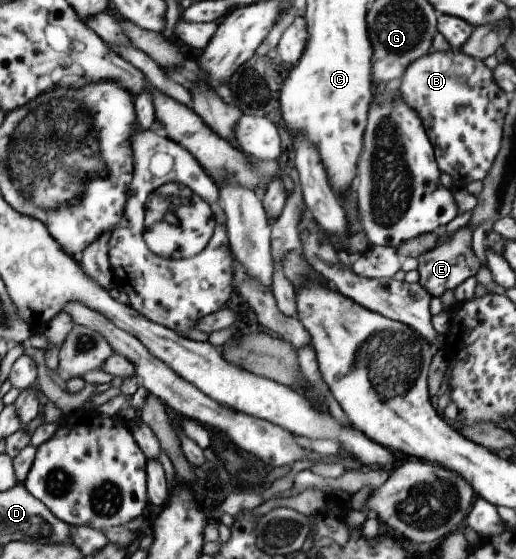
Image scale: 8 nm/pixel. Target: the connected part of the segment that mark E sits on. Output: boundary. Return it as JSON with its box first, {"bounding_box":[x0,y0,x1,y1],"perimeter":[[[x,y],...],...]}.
{"bounding_box":[417,226,481,298],"perimeter":[[[463,226],[455,232],[447,235],[442,230],[438,230],[437,243],[435,247],[421,255],[417,255],[417,271],[419,285],[429,293],[431,297],[443,298],[452,289],[455,289],[462,281],[468,277],[475,276],[481,263],[477,255],[473,253],[471,247],[471,232],[469,226]]]}

